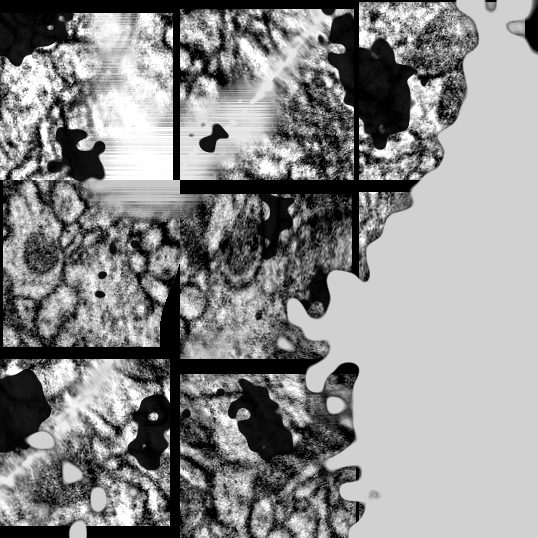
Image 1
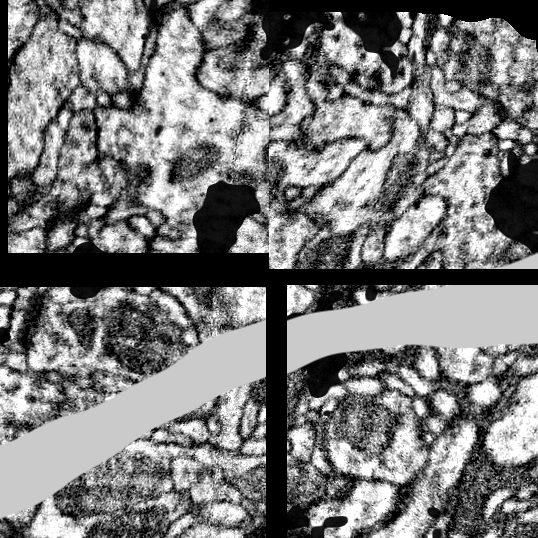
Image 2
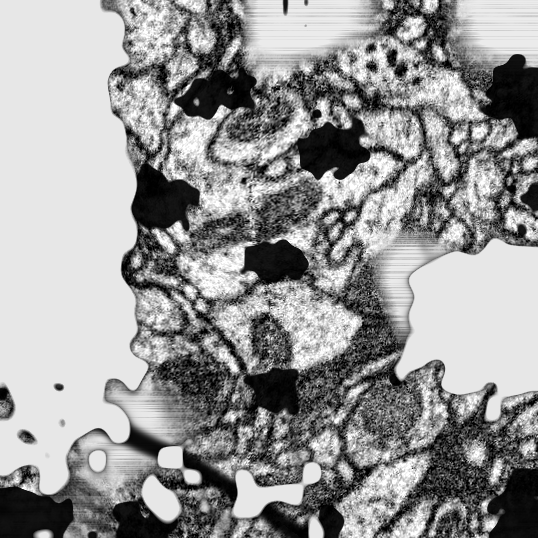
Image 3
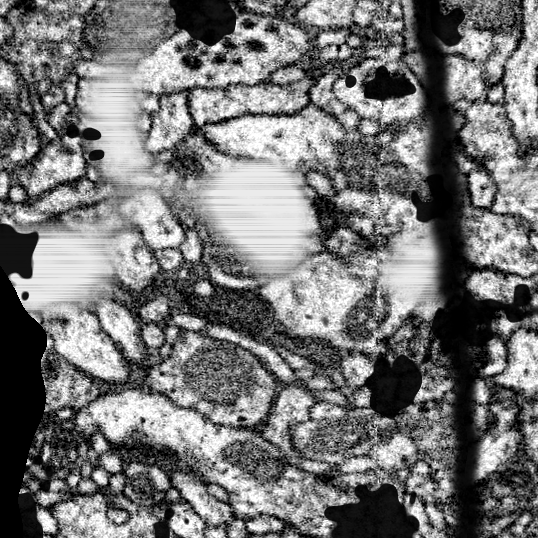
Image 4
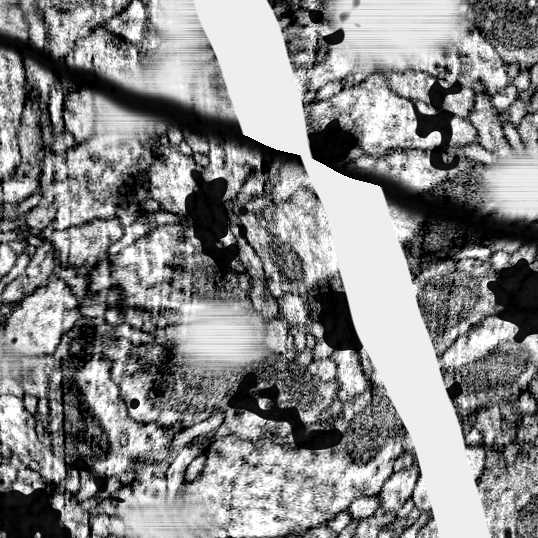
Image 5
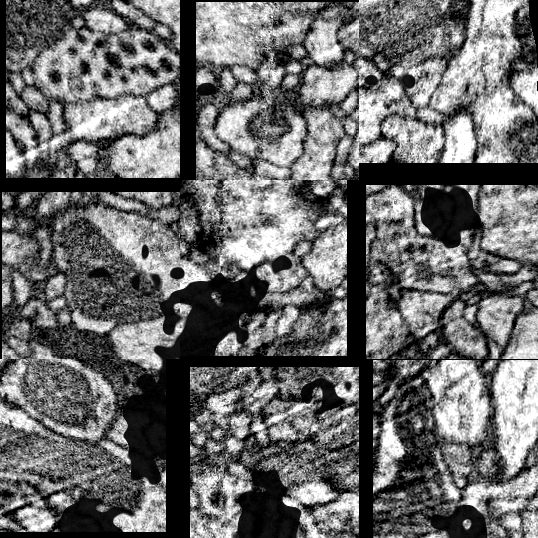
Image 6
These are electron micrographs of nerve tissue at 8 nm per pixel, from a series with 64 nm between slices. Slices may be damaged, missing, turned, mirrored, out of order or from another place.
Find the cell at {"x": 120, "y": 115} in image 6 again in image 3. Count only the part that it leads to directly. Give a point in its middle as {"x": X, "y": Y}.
{"x": 406, "y": 136}

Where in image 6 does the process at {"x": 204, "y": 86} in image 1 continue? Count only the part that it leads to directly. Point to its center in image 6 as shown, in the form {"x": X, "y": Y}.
{"x": 460, "y": 399}

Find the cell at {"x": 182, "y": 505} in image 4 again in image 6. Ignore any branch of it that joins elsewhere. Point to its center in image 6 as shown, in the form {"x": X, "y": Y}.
{"x": 37, "y": 521}

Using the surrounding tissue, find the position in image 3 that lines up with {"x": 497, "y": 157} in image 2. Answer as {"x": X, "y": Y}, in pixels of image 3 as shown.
{"x": 508, "y": 180}

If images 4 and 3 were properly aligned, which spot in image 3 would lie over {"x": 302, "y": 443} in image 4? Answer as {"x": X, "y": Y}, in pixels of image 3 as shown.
{"x": 314, "y": 491}

